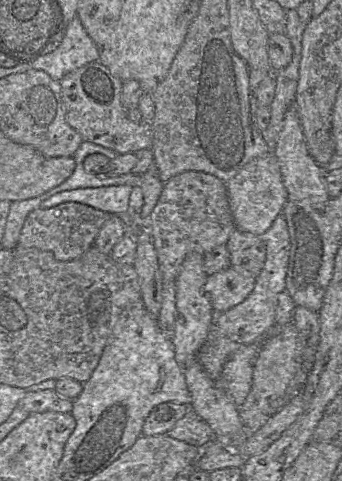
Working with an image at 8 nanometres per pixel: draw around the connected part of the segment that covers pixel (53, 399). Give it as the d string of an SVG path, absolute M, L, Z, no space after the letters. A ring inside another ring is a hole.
M54 389L27 391L17 406L29 414L49 411L71 413L73 400L59 396Z

